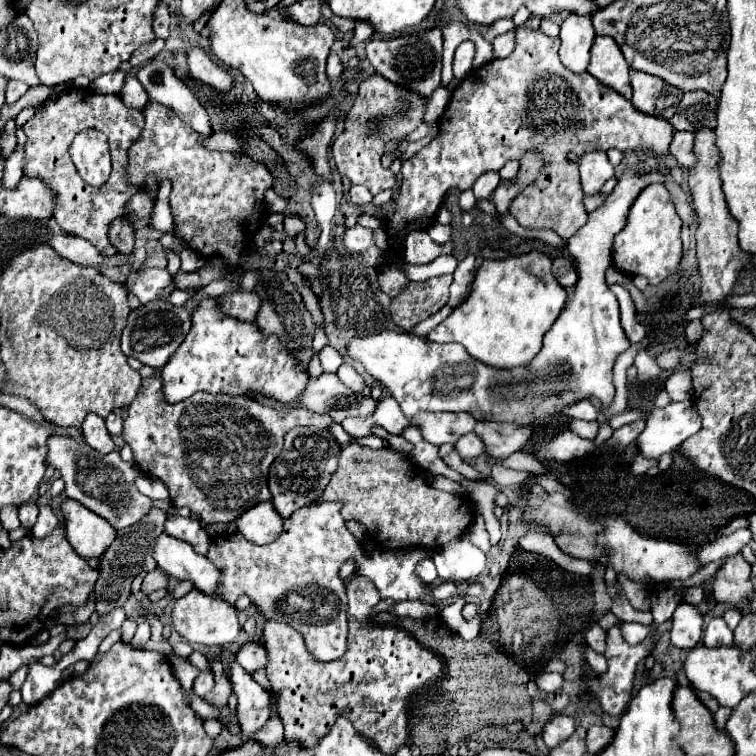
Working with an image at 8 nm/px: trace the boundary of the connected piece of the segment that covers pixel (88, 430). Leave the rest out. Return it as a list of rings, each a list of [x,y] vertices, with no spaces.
[[[88,415],[86,417],[86,421],[82,425],[82,433],[84,433],[86,443],[92,445],[96,451],[110,453],[114,449],[114,443],[112,443],[112,437],[106,429],[106,423],[98,415]]]

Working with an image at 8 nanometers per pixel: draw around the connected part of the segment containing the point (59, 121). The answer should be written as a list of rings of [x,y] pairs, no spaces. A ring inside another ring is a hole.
[[[72,87],[66,93],[58,95],[56,99],[36,107],[34,117],[28,119],[22,129],[28,137],[24,145],[22,173],[28,177],[44,179],[50,185],[50,191],[56,195],[52,213],[58,225],[62,227],[62,231],[72,231],[74,235],[88,239],[104,255],[114,255],[116,247],[108,239],[108,227],[116,217],[122,217],[126,213],[126,205],[130,197],[138,191],[138,187],[128,181],[124,169],[128,167],[128,149],[144,129],[142,111],[126,107],[118,95],[98,95],[90,87],[88,89]],[[84,127],[92,127],[106,133],[110,141],[112,175],[102,187],[92,187],[84,183],[68,153],[72,139]]]

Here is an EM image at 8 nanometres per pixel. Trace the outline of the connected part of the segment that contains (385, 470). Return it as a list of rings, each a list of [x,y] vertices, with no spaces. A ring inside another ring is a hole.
[[[358,443],[342,447],[342,455],[338,461],[338,469],[330,479],[330,485],[324,489],[322,497],[318,501],[340,501],[344,503],[342,515],[344,519],[358,519],[370,533],[370,537],[386,547],[386,549],[406,549],[406,547],[442,547],[444,543],[460,537],[466,527],[474,519],[472,503],[462,495],[438,491],[428,483],[428,477],[424,471],[416,469],[400,451],[394,451],[390,447],[386,449],[366,449]]]

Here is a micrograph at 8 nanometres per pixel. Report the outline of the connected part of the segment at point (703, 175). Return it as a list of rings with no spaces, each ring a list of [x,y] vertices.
[[[696,131],[694,139],[694,151],[696,151],[696,167],[690,171],[690,191],[694,197],[694,207],[696,215],[700,215],[700,223],[696,229],[696,249],[698,249],[698,277],[702,283],[702,299],[708,303],[718,303],[732,295],[734,285],[748,263],[750,255],[740,251],[738,245],[738,229],[736,221],[730,215],[724,193],[722,193],[722,183],[720,183],[720,173],[718,173],[718,149],[714,145],[714,131]]]

